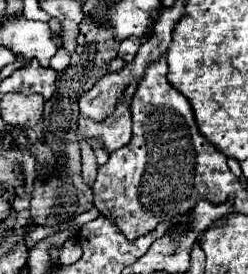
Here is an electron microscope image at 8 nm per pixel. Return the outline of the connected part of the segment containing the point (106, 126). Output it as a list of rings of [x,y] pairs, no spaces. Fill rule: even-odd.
[[[117,102],[115,112],[109,114],[105,120],[97,122],[91,118],[79,116],[79,132],[87,138],[87,142],[101,140],[109,152],[125,146],[131,140],[131,112],[129,104]]]

